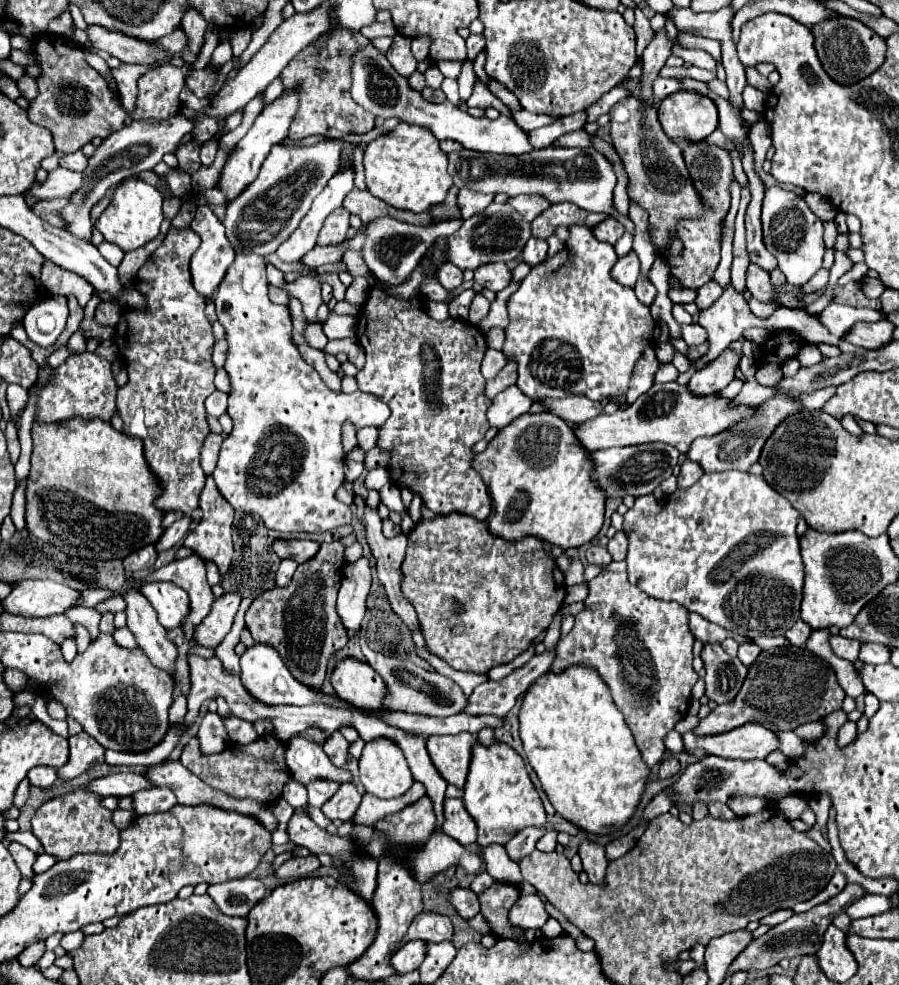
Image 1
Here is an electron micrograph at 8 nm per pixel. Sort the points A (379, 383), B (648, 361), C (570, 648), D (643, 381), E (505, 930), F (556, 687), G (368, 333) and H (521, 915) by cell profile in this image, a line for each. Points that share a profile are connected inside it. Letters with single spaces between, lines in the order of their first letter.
A G
B D
C
E
F
H

